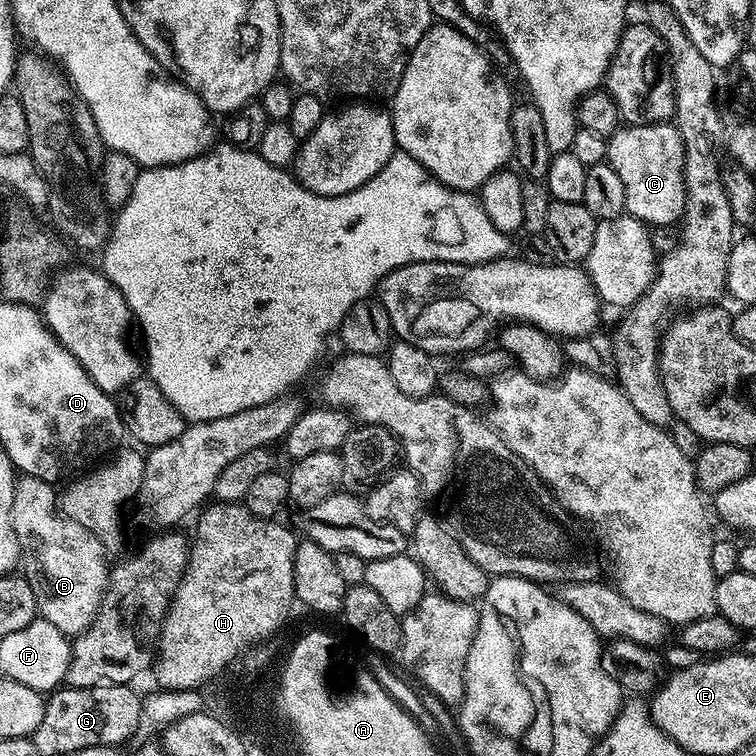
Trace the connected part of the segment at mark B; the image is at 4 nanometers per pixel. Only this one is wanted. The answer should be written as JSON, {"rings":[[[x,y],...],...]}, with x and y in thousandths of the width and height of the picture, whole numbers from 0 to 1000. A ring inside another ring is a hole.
{"rings":[[[28,628],[22,634],[19,664],[13,669],[13,690],[19,690],[19,706],[24,706],[29,761],[40,770],[40,780],[45,780],[49,811],[61,823],[77,828],[77,833],[82,833],[86,841],[102,843],[119,828],[131,807],[138,783],[143,779],[146,742],[138,737],[139,716],[134,714],[123,700],[103,696],[103,690],[81,683],[75,647],[56,638],[56,632],[44,630]]]}

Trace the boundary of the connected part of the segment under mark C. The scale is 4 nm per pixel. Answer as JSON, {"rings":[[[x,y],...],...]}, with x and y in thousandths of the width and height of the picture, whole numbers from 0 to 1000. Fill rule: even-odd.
{"rings":[[[893,163],[832,164],[821,167],[812,179],[803,181],[804,204],[802,216],[823,239],[828,251],[829,284],[852,292],[858,299],[889,299],[905,284],[905,193]]]}

